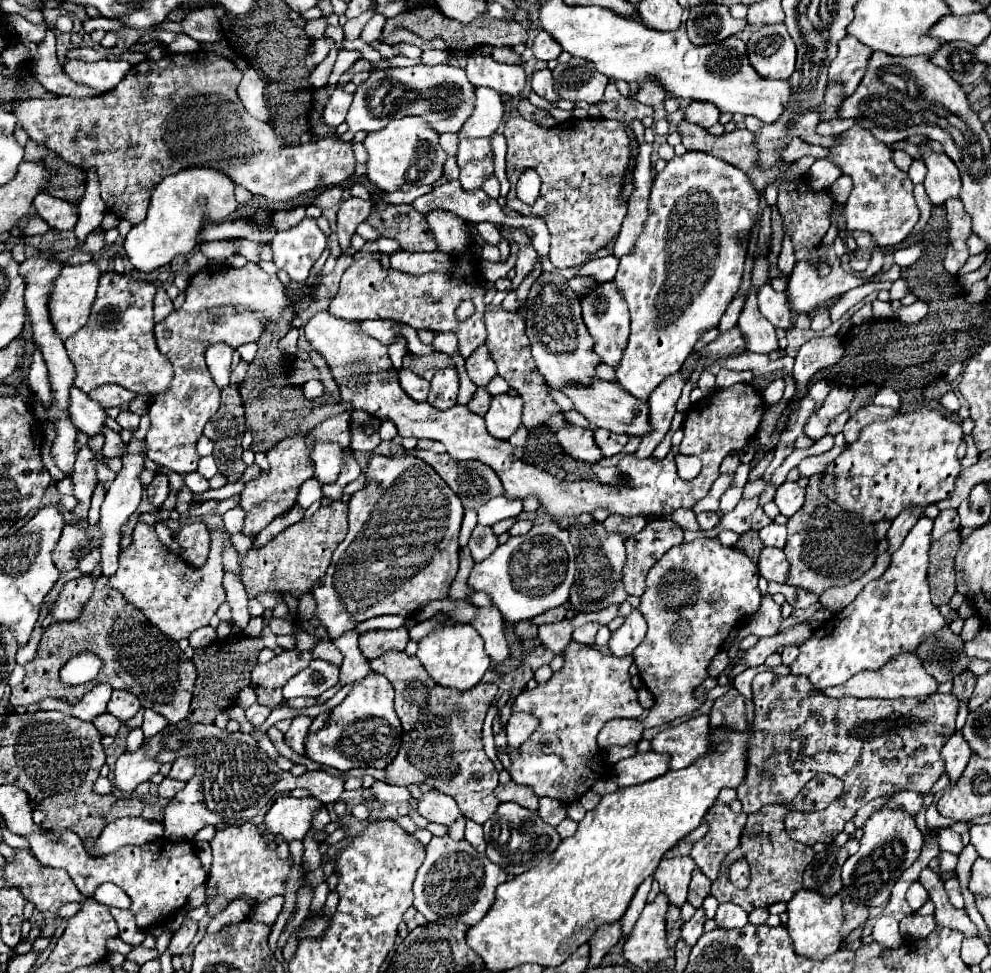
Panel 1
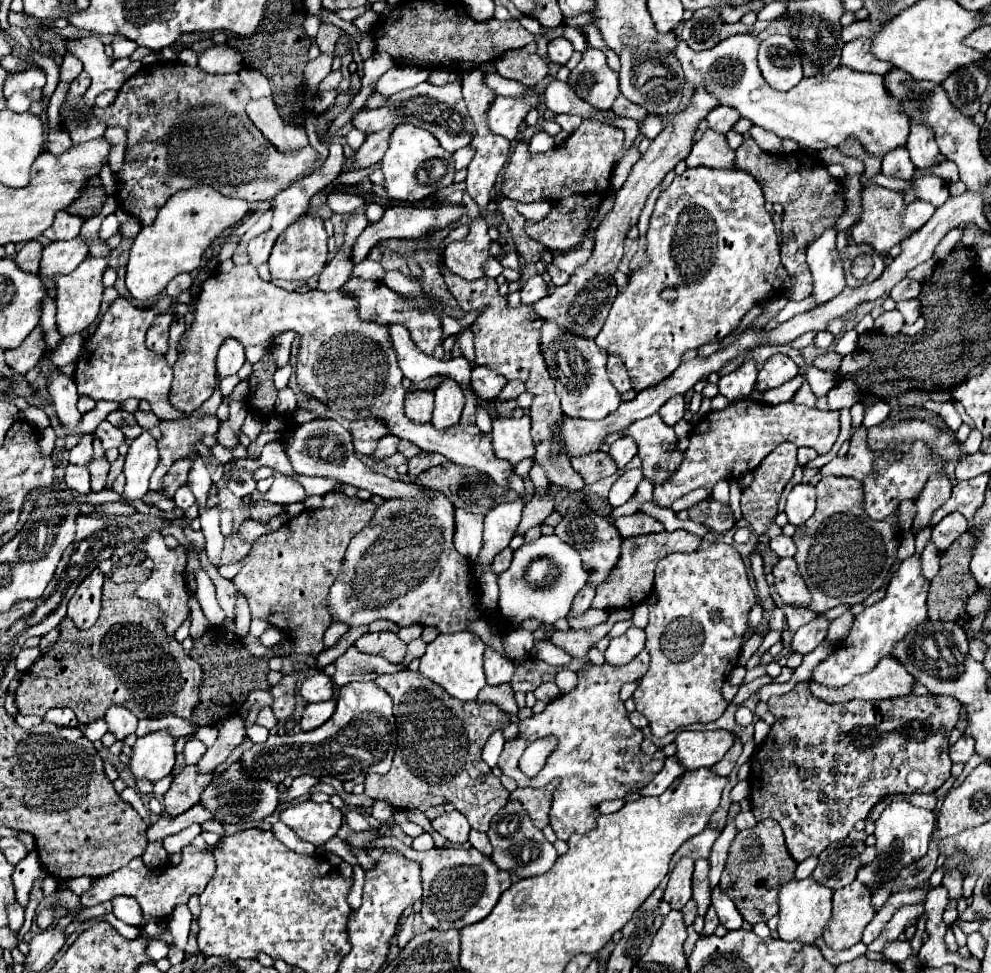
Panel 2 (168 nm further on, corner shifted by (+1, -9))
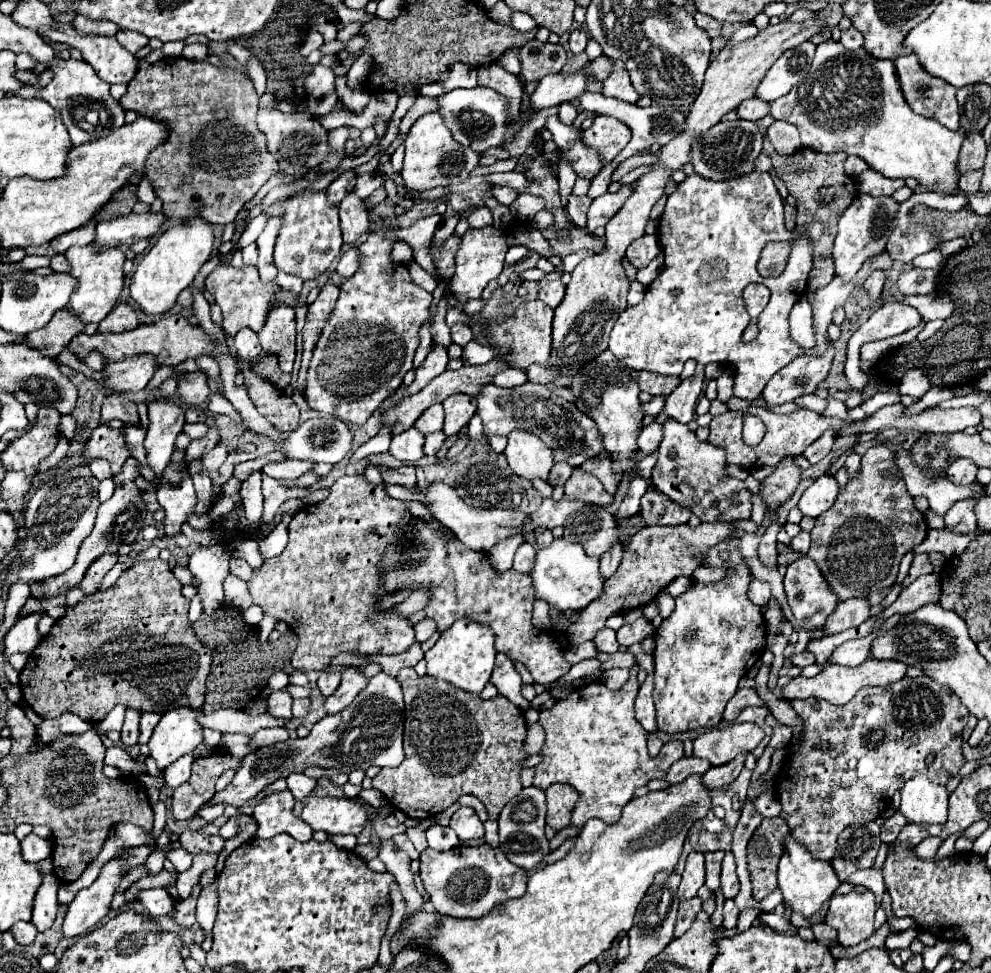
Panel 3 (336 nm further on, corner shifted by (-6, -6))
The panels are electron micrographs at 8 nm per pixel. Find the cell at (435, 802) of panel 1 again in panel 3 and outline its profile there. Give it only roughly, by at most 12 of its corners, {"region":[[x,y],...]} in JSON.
{"region":[[459,808],[449,826],[461,840],[481,838],[483,822],[473,808]]}

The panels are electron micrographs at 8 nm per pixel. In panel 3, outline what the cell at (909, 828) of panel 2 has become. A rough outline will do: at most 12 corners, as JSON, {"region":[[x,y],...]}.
{"region":[[905,782],[897,810],[927,828],[947,820],[945,786]]}

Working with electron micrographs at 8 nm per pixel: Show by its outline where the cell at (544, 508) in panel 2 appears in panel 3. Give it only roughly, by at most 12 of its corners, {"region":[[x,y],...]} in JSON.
{"region":[[559,462],[549,472],[553,488],[563,486],[571,476],[571,466]]}

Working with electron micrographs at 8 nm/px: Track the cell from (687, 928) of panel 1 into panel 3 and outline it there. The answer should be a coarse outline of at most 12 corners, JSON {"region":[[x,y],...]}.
{"region":[[725,900],[723,926],[735,928],[739,910],[733,900]]}

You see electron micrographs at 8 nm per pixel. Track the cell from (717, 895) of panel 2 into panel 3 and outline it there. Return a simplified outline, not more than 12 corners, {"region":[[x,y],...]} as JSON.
{"region":[[727,852],[721,866],[721,892],[735,898],[739,878],[733,854]]}

